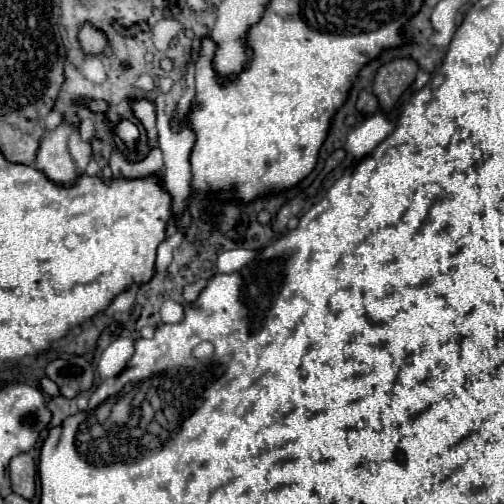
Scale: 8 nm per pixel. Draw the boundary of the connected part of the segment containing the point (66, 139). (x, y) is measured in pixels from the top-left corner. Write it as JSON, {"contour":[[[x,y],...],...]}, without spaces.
{"contour":[[[60,122],[44,136],[34,166],[38,166],[50,180],[70,184],[86,170],[90,156],[92,144],[80,136],[80,126]]]}

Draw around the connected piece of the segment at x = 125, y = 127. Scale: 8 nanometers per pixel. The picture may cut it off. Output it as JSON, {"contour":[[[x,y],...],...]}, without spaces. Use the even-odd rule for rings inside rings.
{"contour":[[[120,120],[120,124],[116,126],[116,134],[122,138],[122,142],[128,146],[128,148],[134,148],[134,142],[138,140],[138,128],[136,124],[128,122],[128,120]]]}

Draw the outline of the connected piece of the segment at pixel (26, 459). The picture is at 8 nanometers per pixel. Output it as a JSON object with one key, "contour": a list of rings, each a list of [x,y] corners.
{"contour":[[[28,452],[18,454],[10,460],[10,480],[12,480],[12,490],[24,498],[32,498],[34,496],[34,482],[36,482],[36,466],[34,460]]]}

